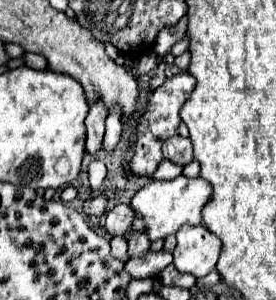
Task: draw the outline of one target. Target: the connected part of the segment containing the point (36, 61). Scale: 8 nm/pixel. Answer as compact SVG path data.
M25 53L25 55L23 55L23 61L25 61L25 65L31 67L31 69L47 69L45 57L41 57L41 55L37 55L37 53Z

